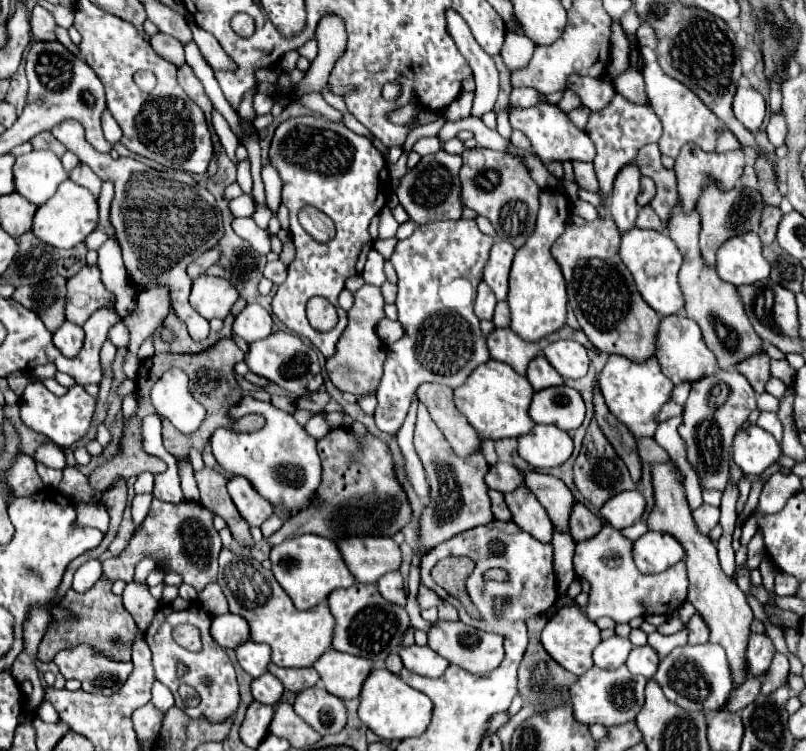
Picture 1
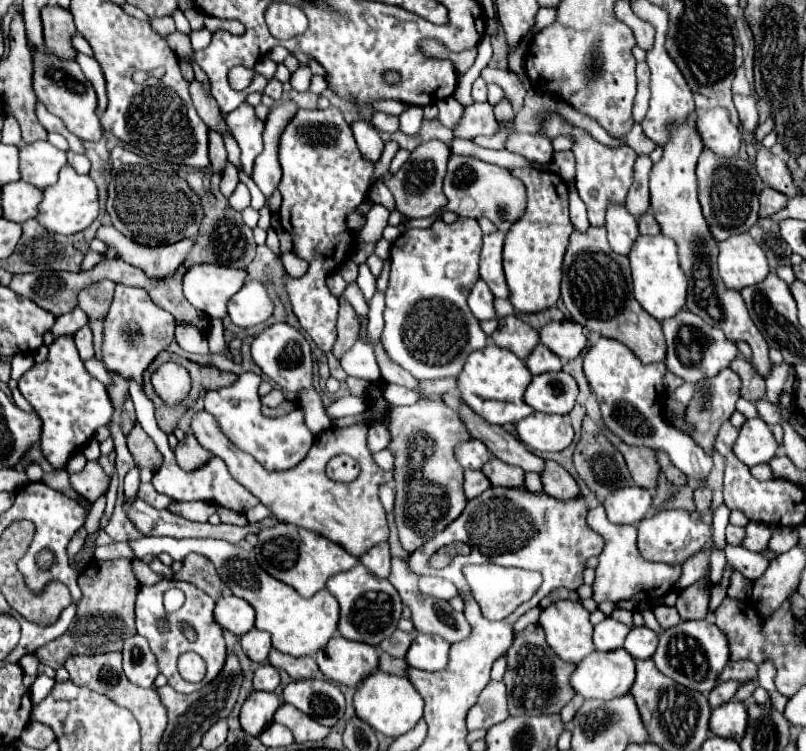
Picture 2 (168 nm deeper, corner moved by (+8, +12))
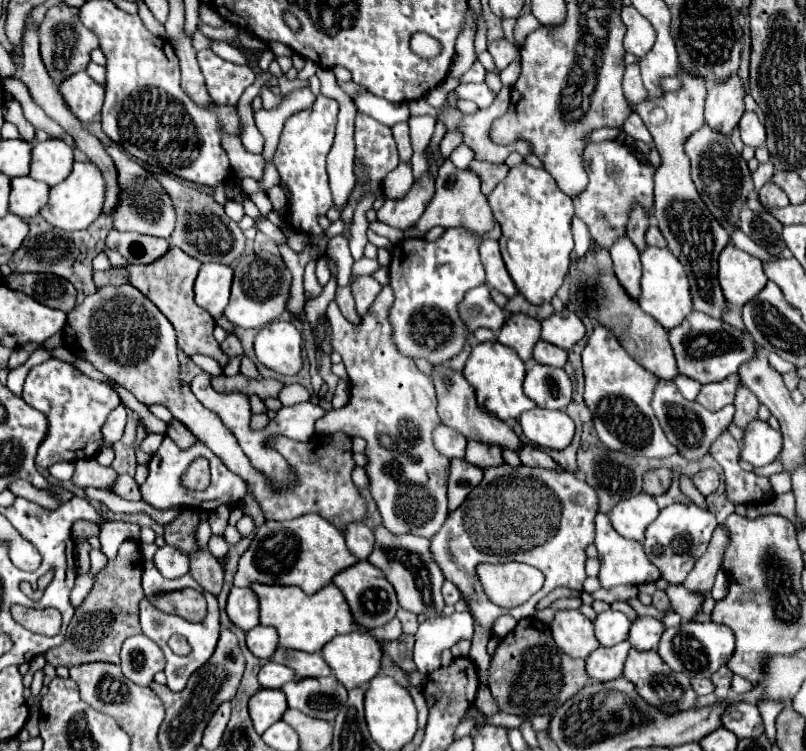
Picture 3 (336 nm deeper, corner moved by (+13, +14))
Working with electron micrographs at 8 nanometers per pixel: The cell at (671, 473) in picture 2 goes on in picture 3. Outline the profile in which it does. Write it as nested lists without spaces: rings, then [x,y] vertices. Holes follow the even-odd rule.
[[[680,476],[680,490],[682,494],[686,494],[696,506],[704,506],[704,496],[694,488],[692,480],[688,476]]]

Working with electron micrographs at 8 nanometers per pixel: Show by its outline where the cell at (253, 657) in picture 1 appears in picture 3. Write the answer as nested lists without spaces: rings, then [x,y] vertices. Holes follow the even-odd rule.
[[[256,626],[246,634],[246,646],[256,658],[270,660],[278,642],[276,642],[276,630],[268,626]]]

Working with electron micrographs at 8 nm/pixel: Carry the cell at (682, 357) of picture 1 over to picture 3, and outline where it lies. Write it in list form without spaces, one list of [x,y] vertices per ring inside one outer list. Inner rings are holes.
[[[692,312],[684,318],[682,324],[668,330],[668,340],[672,344],[678,372],[682,376],[694,378],[700,384],[710,384],[724,380],[730,374],[736,374],[738,366],[748,362],[754,356],[754,340],[750,334],[738,332],[732,326],[728,326],[724,320],[716,320],[704,312]]]

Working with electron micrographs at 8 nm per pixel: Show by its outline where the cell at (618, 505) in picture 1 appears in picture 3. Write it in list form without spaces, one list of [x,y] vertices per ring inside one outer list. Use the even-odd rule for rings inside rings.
[[[640,492],[640,496],[630,496],[628,500],[620,500],[610,512],[610,522],[616,532],[620,532],[624,538],[632,540],[644,540],[644,530],[650,522],[656,520],[660,508],[656,506],[654,498],[646,492]]]

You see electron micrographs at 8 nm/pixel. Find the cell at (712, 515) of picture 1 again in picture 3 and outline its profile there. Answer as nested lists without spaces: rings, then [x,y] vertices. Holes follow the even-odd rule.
[[[710,468],[710,470],[700,470],[696,476],[692,476],[692,482],[694,482],[694,486],[696,486],[704,496],[708,496],[708,494],[712,494],[712,492],[718,488],[720,478],[718,478],[718,474]]]

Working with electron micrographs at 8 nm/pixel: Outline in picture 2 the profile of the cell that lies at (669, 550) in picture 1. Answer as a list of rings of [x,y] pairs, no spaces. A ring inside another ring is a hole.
[[[661,510],[659,514],[647,518],[637,526],[639,530],[639,550],[645,560],[665,562],[665,564],[683,564],[693,554],[701,552],[711,542],[711,526],[695,520],[687,510]]]

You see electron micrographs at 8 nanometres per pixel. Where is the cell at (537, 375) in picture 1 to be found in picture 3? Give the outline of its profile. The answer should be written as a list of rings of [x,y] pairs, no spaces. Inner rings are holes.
[[[538,340],[536,346],[534,346],[534,360],[538,364],[562,368],[566,364],[566,358],[568,358],[568,352],[562,350],[562,348],[556,348],[554,344],[548,344],[548,342]]]

